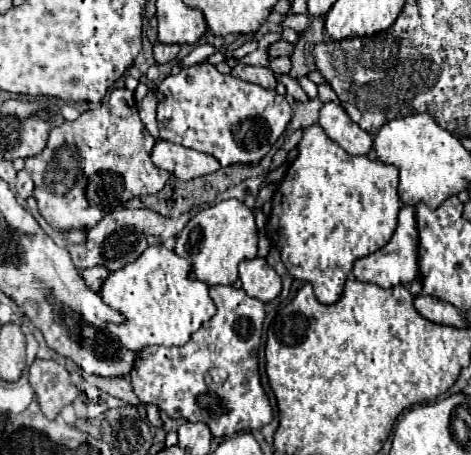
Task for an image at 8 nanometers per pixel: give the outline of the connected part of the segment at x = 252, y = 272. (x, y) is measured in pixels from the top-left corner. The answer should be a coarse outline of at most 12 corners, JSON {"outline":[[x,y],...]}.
{"outline":[[261,257],[239,265],[245,293],[263,303],[281,293],[281,277]]}

